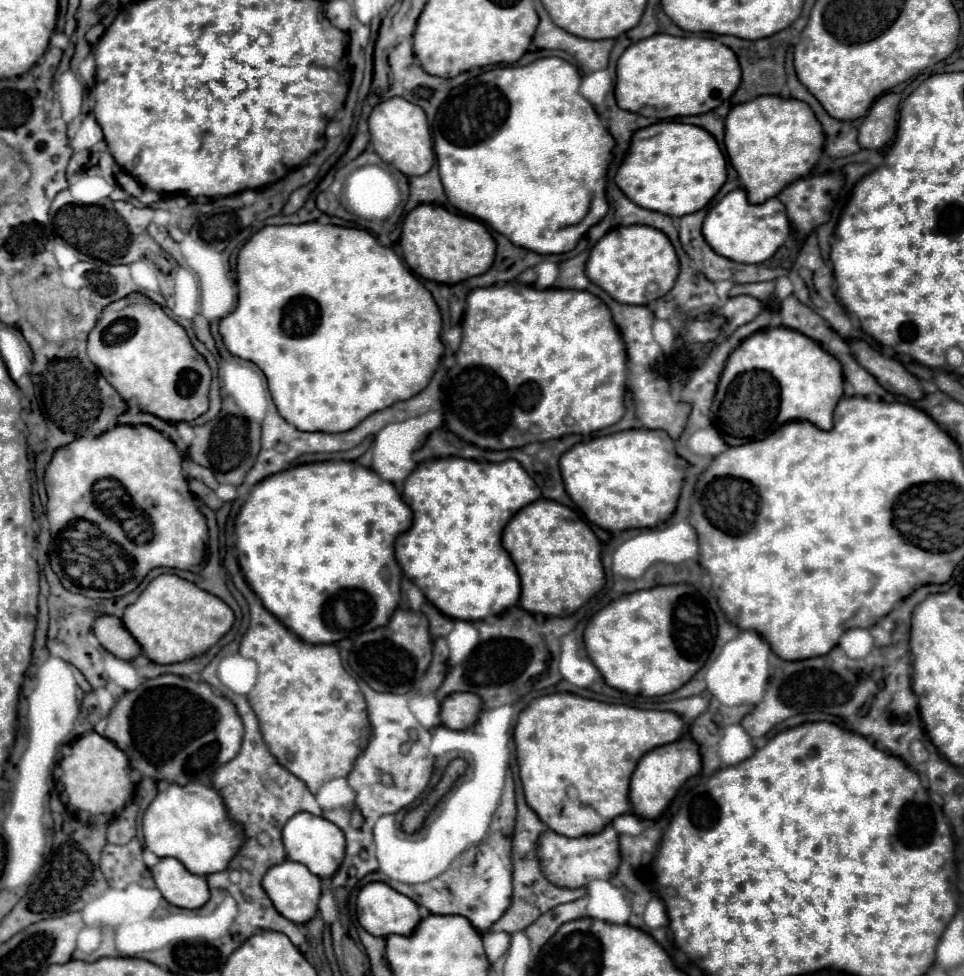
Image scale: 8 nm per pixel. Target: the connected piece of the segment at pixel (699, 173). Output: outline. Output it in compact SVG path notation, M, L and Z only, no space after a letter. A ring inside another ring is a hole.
M656 122L652 126L640 128L630 140L628 154L616 172L618 188L640 208L662 212L668 216L686 216L702 210L726 182L726 160L716 144L716 140L698 126L684 122Z

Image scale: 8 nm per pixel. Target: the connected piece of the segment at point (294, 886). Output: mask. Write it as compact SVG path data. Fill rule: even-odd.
M284 860L282 864L276 864L272 866L264 880L262 880L262 888L266 892L266 896L270 896L274 908L286 916L290 922L294 924L306 924L308 920L312 920L318 912L318 898L320 898L320 878L314 876L304 864L298 864L298 862L292 862L292 860Z

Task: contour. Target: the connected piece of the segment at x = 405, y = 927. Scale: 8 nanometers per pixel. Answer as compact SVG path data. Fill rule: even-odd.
M370 882L358 892L356 914L358 914L360 926L366 932L370 932L372 936L382 936L382 938L386 938L390 934L408 936L408 934L412 934L412 930L420 922L418 904L414 900L410 900L408 896L402 896L400 892L394 892L394 888L386 886L384 882Z

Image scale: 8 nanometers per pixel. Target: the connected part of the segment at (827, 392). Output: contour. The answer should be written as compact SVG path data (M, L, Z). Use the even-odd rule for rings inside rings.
M766 328L756 332L754 336L748 336L730 356L726 362L726 368L720 376L716 390L716 418L724 434L732 434L738 438L748 438L748 440L758 440L768 436L768 428L774 430L776 426L782 426L784 422L790 420L806 420L812 422L816 428L830 430L832 428L832 412L842 398L842 366L840 362L828 354L826 350L820 348L818 342L810 340L808 336L794 332L790 328ZM772 384L778 386L778 414L772 418Z

